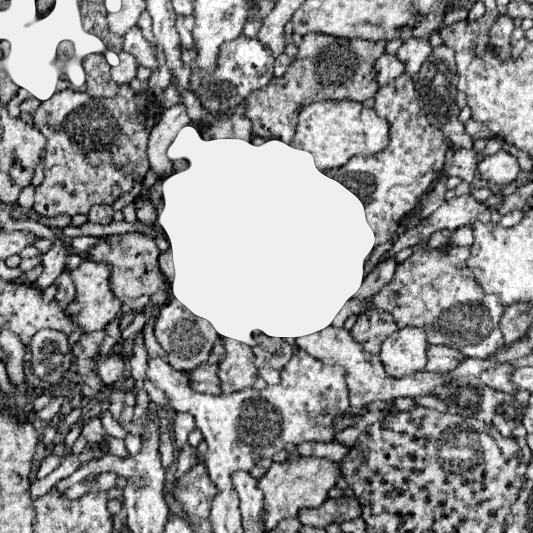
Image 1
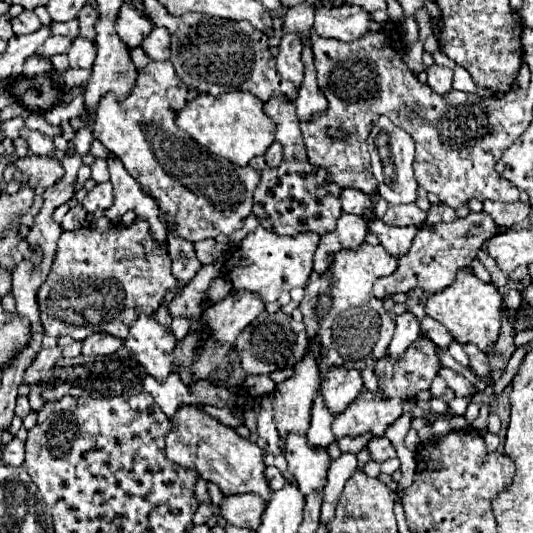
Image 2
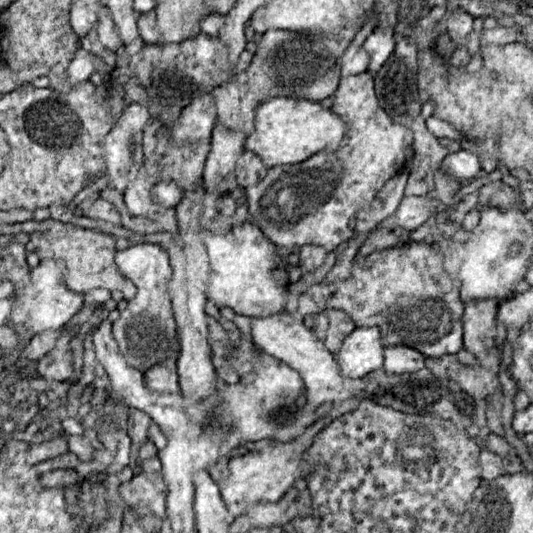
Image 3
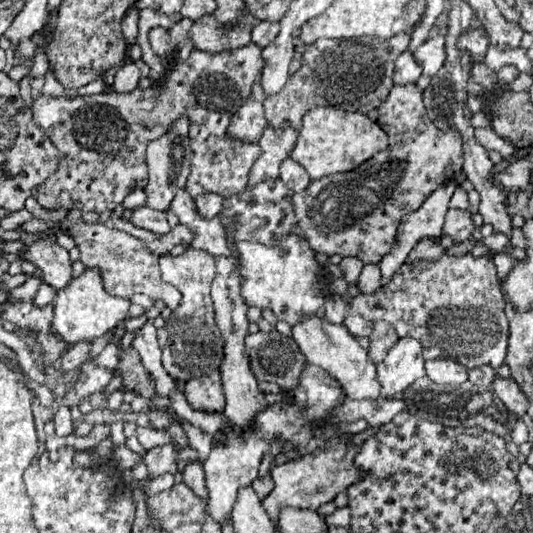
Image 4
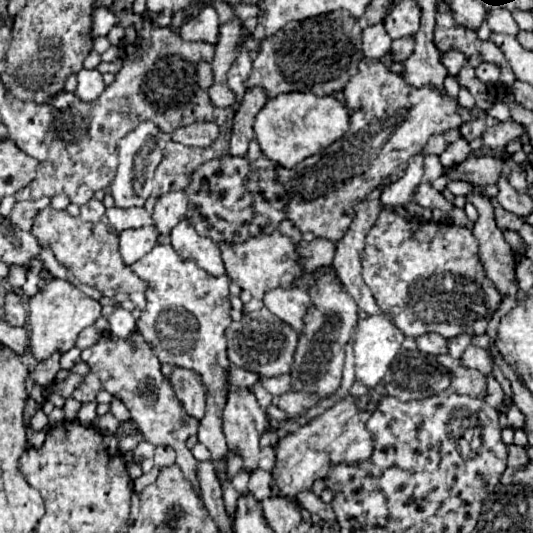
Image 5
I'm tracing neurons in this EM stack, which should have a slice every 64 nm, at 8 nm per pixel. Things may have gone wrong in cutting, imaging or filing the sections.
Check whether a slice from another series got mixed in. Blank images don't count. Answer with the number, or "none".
none

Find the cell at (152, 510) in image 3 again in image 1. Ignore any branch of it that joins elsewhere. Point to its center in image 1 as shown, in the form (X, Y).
(195, 491)

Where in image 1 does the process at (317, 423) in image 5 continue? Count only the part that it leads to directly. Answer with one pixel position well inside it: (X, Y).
(305, 483)

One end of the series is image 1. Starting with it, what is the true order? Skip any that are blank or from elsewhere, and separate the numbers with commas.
1, 3, 4, 2, 5

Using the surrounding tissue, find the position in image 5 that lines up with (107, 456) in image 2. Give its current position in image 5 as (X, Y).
(425, 456)

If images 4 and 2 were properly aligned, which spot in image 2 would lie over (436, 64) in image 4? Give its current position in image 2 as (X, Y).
(129, 40)

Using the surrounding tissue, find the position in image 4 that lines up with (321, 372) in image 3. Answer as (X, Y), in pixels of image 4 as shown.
(364, 383)

